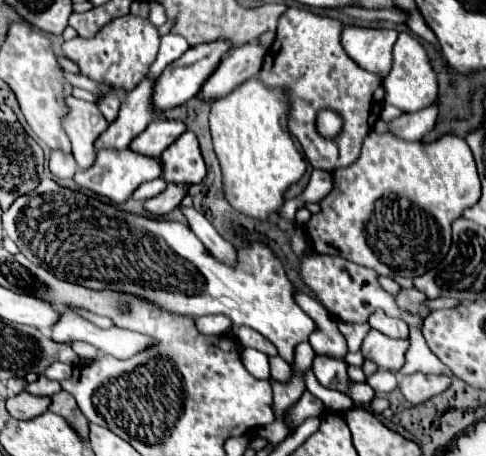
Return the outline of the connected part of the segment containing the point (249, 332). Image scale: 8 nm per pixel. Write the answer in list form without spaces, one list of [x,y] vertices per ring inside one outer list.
[[[239,327],[239,329],[235,329],[235,331],[237,331],[239,341],[243,341],[245,347],[253,347],[253,349],[257,349],[257,351],[269,355],[269,357],[271,357],[271,355],[277,355],[275,345],[273,345],[269,339],[265,339],[261,333],[257,333],[255,329],[251,329],[251,327]]]

